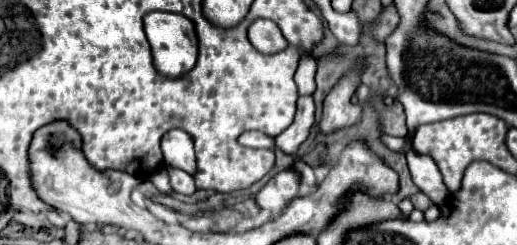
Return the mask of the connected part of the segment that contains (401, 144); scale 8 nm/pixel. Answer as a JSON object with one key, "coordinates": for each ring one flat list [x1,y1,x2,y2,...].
{"coordinates":[[383,135,383,141,385,141,385,145,387,145,389,149,393,149,393,151,409,151,409,149,411,149,409,139,405,139,405,137,391,137,391,135]]}

